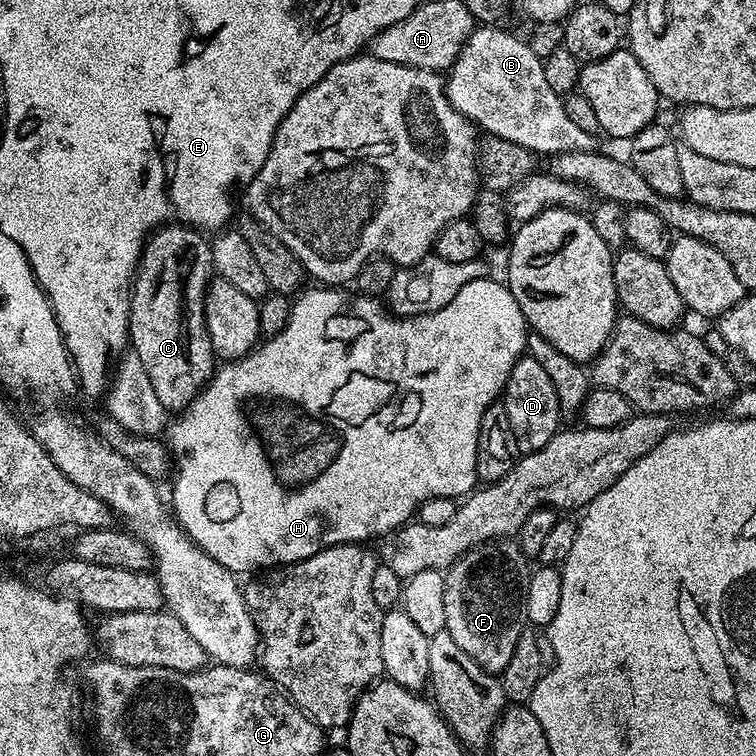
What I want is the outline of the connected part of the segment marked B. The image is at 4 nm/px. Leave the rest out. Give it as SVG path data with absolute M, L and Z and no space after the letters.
M480 26L466 42L446 76L448 100L466 119L479 126L487 135L497 136L518 146L528 147L537 154L555 154L566 151L586 151L593 147L593 133L570 122L564 109L561 93L550 90L546 82L544 62L530 50L527 39L511 36L500 26Z

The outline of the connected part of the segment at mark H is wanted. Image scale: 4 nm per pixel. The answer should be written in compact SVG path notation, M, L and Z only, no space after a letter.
M492 279L466 282L466 286L462 286L462 290L458 290L458 294L454 294L454 298L450 298L442 310L421 316L398 316L389 311L379 299L371 296L347 296L344 290L332 286L312 286L316 288L309 292L301 291L292 300L290 318L277 336L265 339L241 360L217 367L206 390L166 428L166 448L174 461L174 472L176 468L170 508L177 524L194 541L196 547L210 554L214 562L228 568L233 574L248 572L251 568L267 570L297 564L299 560L310 558L333 544L368 542L371 536L387 537L409 523L408 512L415 513L421 504L434 496L467 497L478 484L476 455L478 430L482 424L480 416L501 399L510 372L525 355L530 331L507 283L500 281L499 284Z

